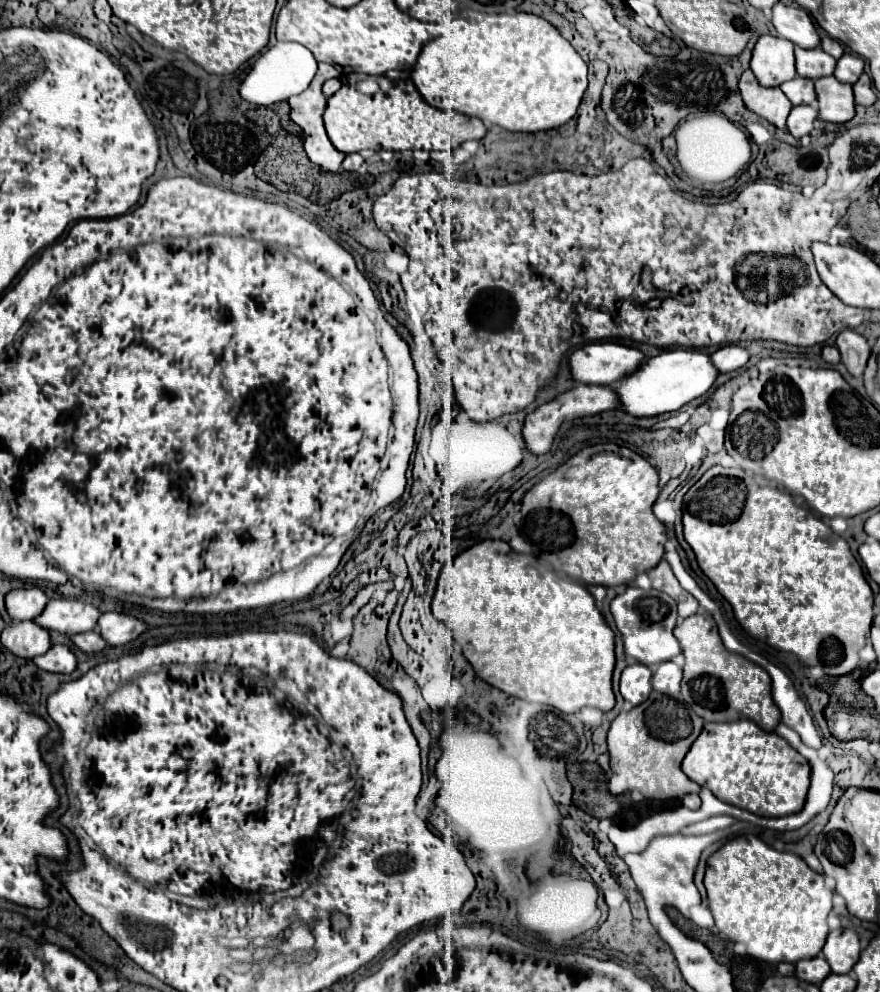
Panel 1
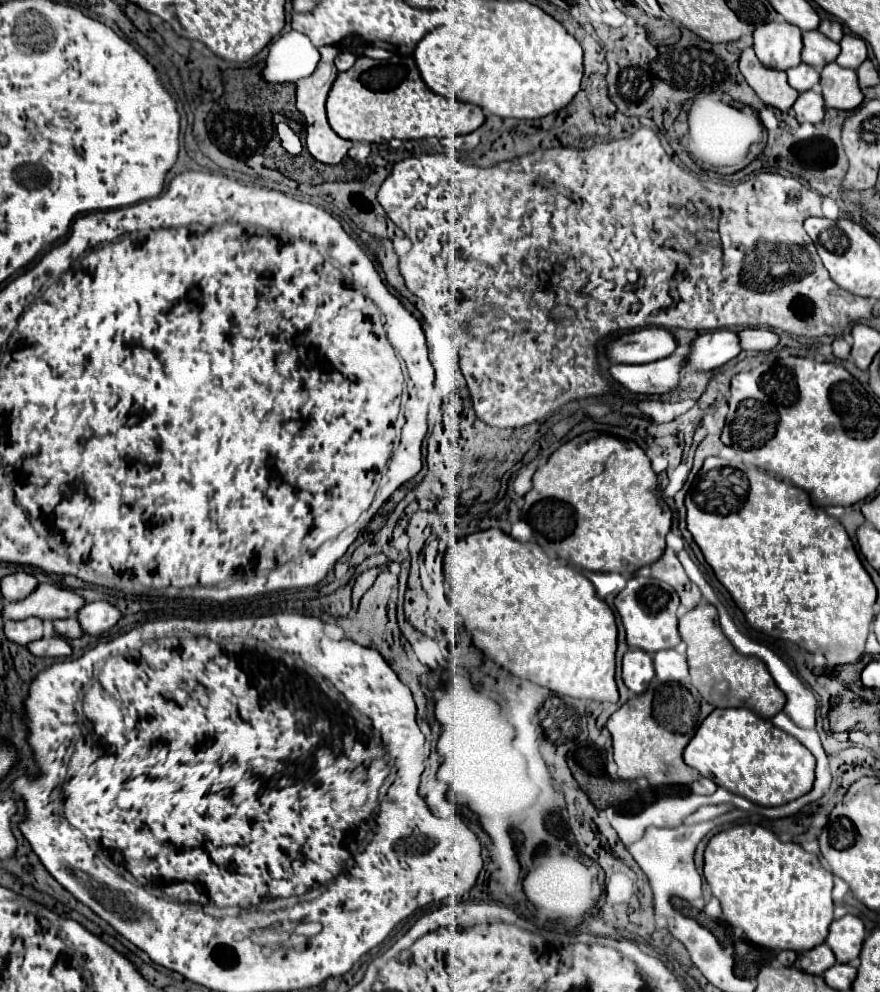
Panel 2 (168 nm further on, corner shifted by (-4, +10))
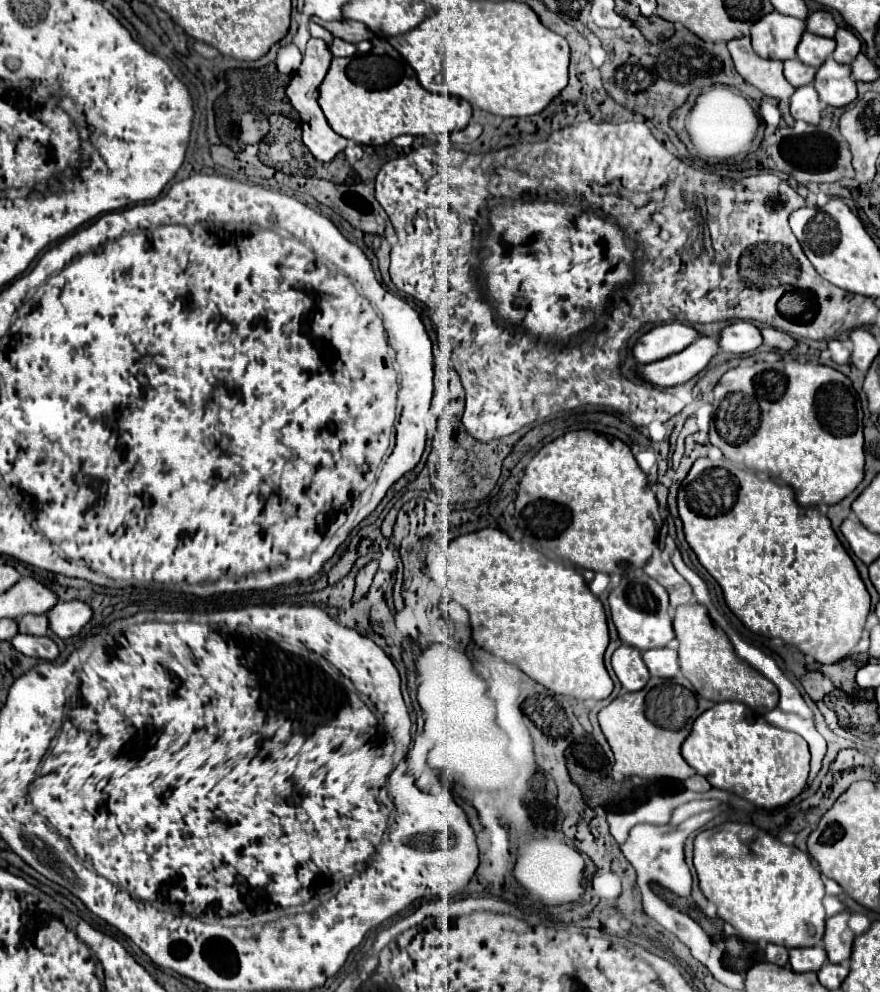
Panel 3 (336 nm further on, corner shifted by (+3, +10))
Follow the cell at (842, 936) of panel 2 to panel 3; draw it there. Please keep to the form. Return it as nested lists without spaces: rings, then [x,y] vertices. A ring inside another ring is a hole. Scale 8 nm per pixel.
[[[847,911],[837,913],[827,919],[823,943],[825,943],[825,951],[827,951],[827,957],[831,963],[843,963],[843,961],[849,961],[849,957],[851,957],[855,933],[849,929],[847,921],[849,921]]]

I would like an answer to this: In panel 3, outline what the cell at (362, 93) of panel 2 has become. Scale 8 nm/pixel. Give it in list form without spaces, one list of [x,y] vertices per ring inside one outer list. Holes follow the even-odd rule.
[[[375,39],[375,47],[367,55],[355,55],[347,59],[335,59],[331,61],[329,73],[321,83],[319,89],[319,105],[327,117],[327,123],[331,129],[351,141],[357,141],[361,145],[385,145],[397,135],[427,135],[427,133],[453,133],[461,131],[471,121],[471,105],[459,97],[453,95],[435,95],[425,91],[415,71],[409,67],[409,63],[395,51],[387,41]]]

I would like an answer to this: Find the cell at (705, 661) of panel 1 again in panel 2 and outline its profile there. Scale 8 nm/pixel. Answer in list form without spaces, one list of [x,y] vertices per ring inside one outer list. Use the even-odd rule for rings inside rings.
[[[700,603],[698,607],[694,607],[692,611],[688,611],[686,615],[680,617],[680,643],[672,649],[681,646],[682,641],[688,645],[688,667],[690,667],[692,685],[700,691],[700,695],[710,705],[714,705],[714,707],[746,707],[764,719],[770,719],[784,709],[784,695],[778,689],[778,685],[774,683],[766,665],[758,657],[744,657],[738,651],[734,651],[732,643],[726,639],[726,635],[722,635],[722,629],[718,627],[718,611],[714,605]]]

